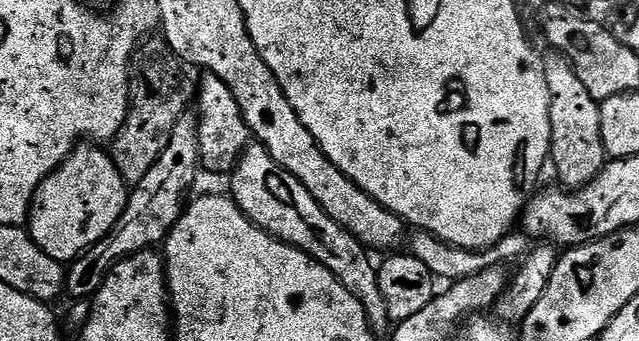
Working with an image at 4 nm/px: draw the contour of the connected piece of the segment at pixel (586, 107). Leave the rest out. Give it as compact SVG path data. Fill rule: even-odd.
M550 56L550 59L545 59L544 69L546 71L546 79L548 80L548 92L550 93L550 123L552 124L552 136L550 137L550 157L549 161L552 163L552 170L558 173L558 178L563 187L567 191L573 192L576 190L583 190L586 186L589 186L595 180L598 179L598 174L601 173L602 169L606 166L608 161L608 155L604 148L604 140L600 136L600 112L602 107L598 101L592 96L588 96L588 88L584 88L584 84L580 84L580 76L576 76L576 72L566 63L566 59L561 56Z

